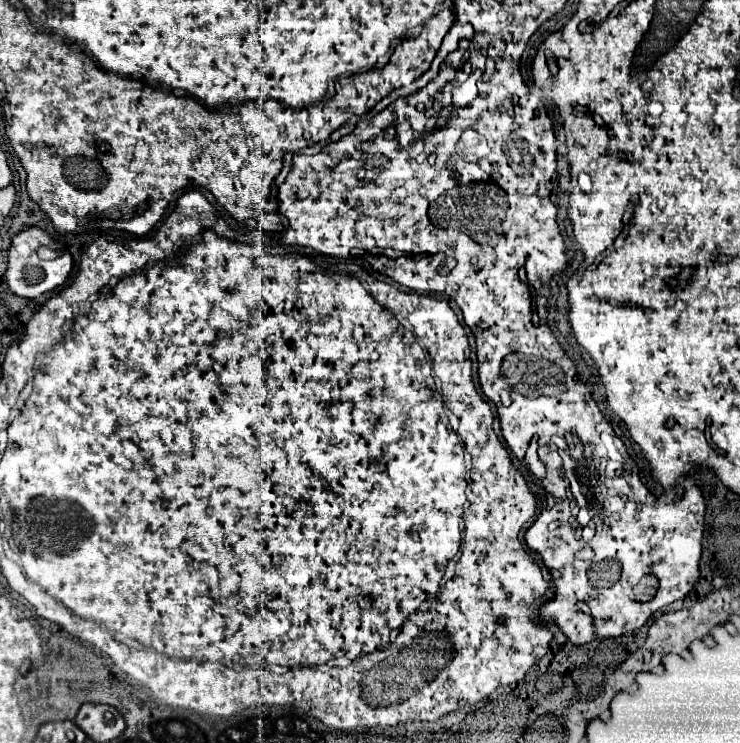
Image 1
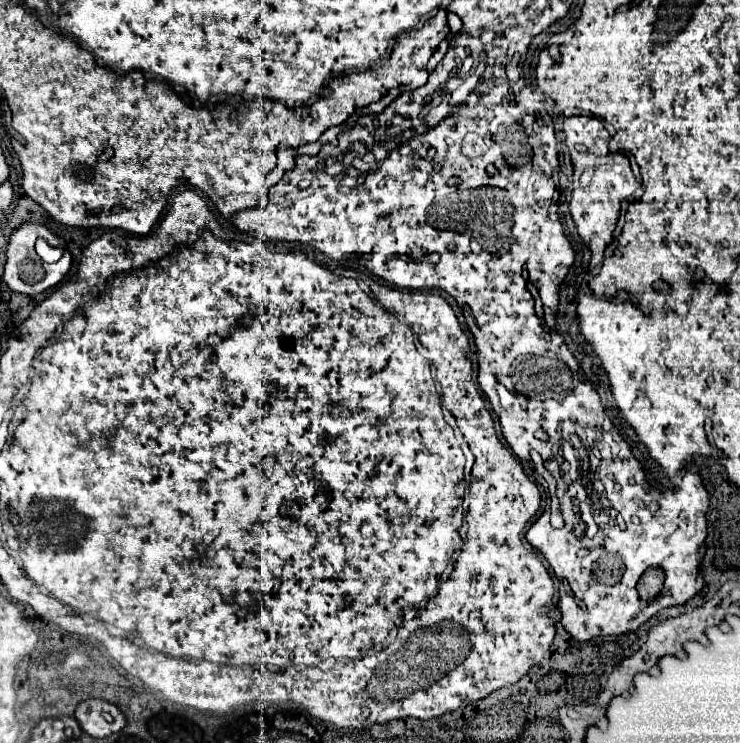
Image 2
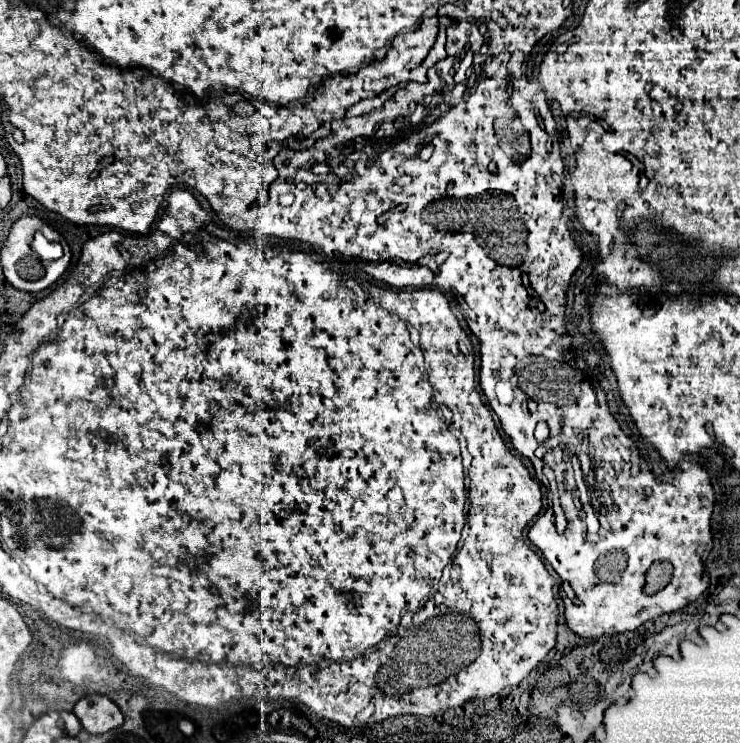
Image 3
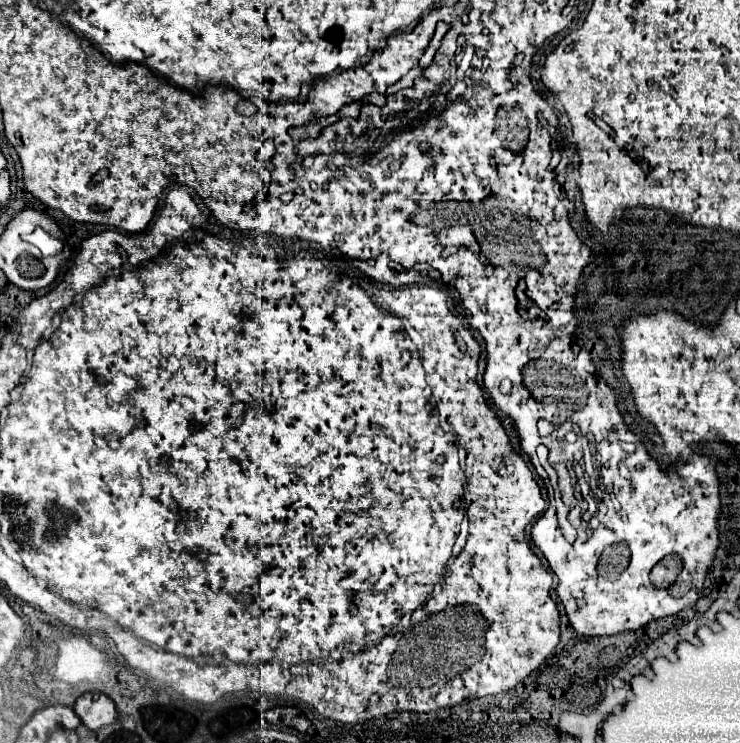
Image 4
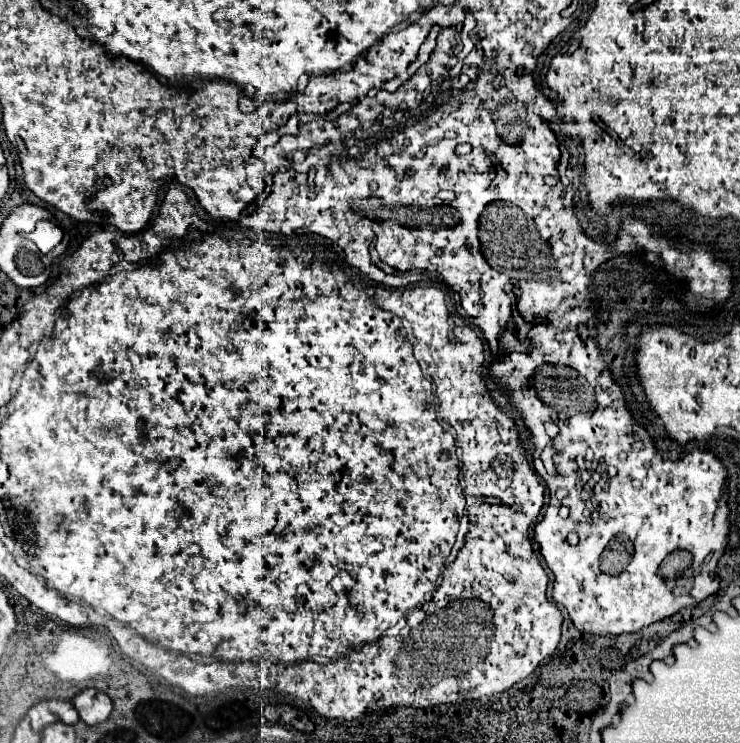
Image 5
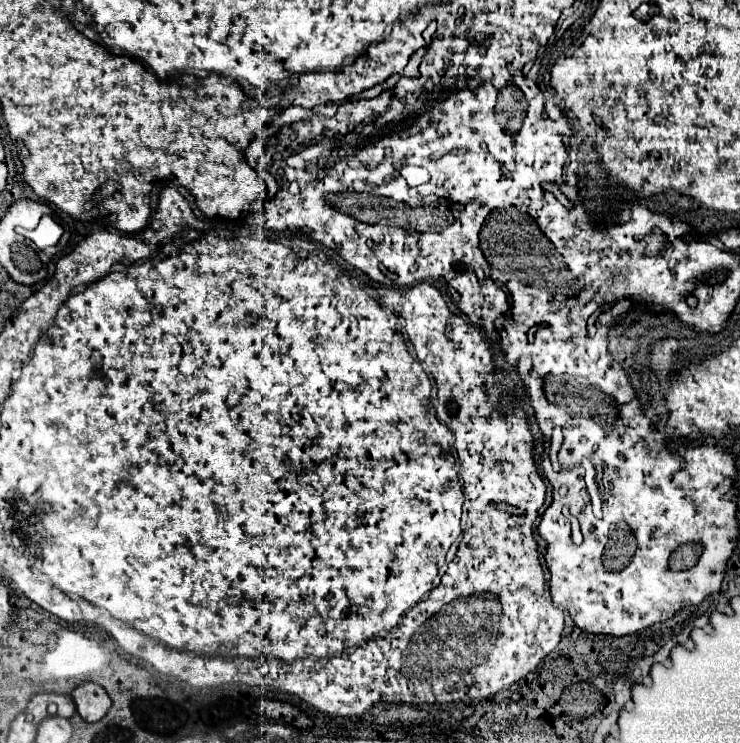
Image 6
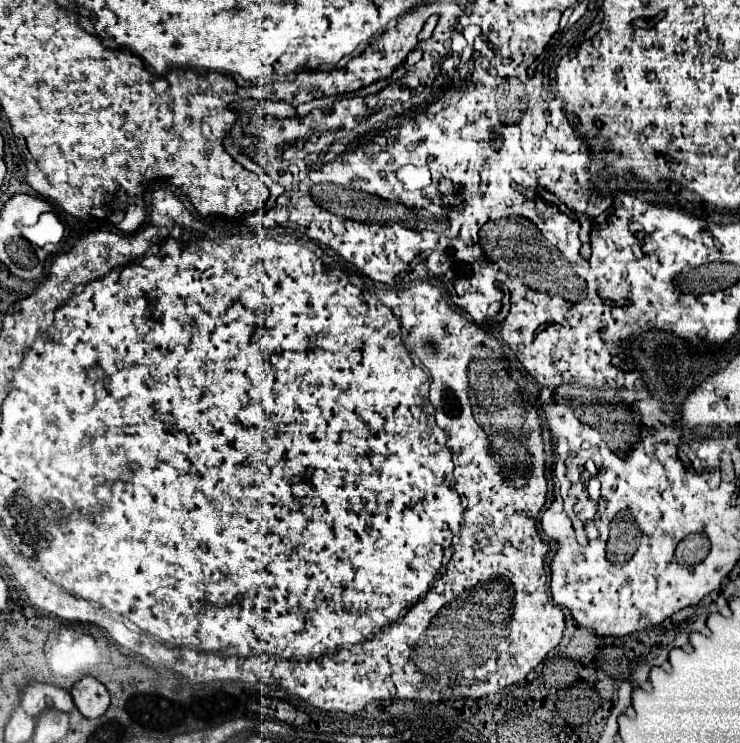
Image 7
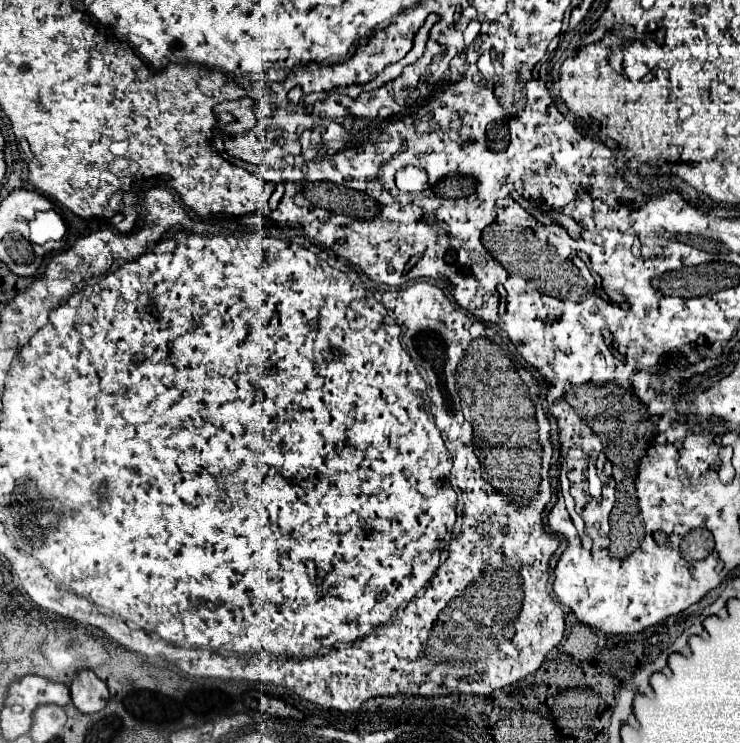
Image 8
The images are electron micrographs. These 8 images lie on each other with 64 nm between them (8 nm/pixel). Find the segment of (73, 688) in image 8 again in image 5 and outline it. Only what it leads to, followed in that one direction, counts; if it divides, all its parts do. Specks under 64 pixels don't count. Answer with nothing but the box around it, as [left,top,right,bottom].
[72,688,112,726]

